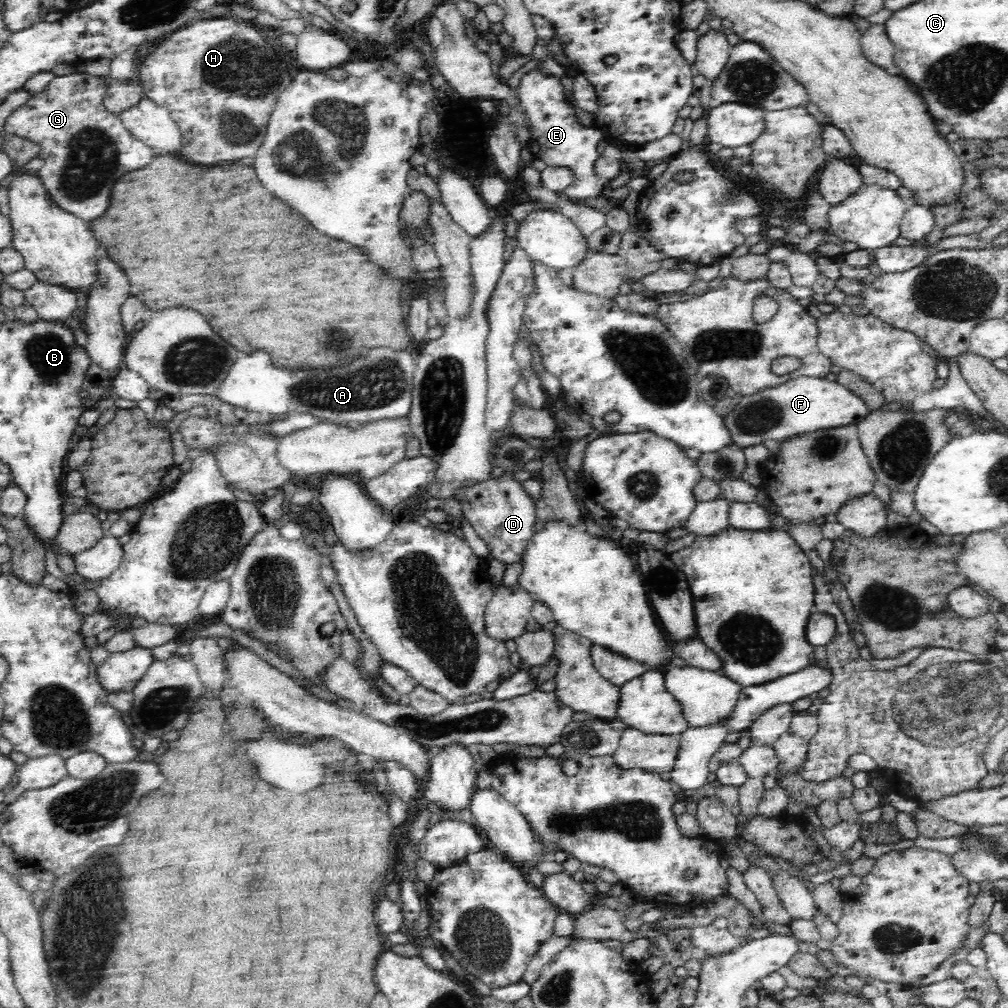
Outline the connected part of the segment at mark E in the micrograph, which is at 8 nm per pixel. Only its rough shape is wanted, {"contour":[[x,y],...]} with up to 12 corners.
{"contour":[[526,73],[518,97],[530,123],[527,154],[568,166],[562,193],[602,195],[600,127],[583,126],[560,78]]}

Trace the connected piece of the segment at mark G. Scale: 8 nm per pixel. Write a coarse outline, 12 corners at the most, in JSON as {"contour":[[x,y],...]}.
{"contour":[[79,67],[4,124],[51,199],[87,223],[154,156]]}

